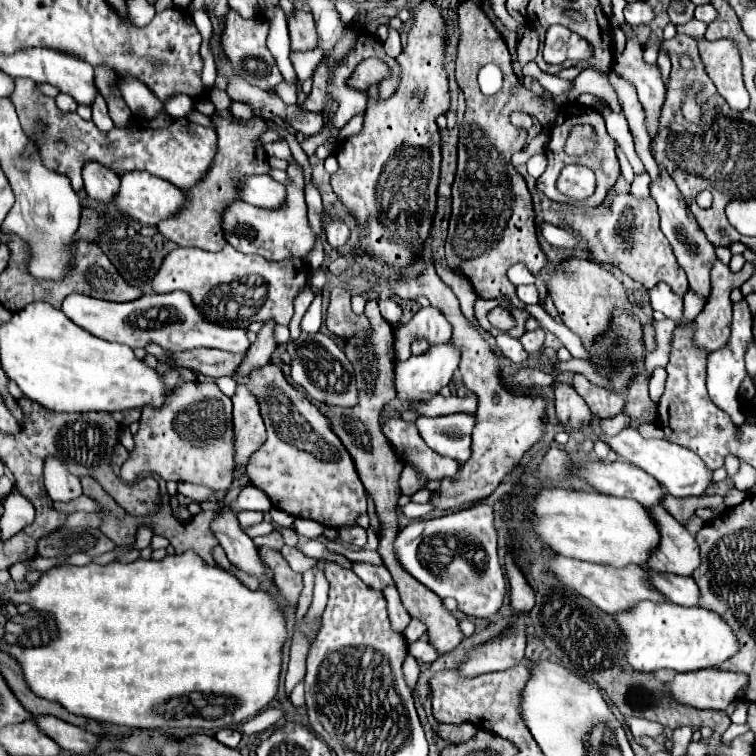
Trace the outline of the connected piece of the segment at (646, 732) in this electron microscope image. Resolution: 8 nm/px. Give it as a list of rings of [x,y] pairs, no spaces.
[[[627,717],[625,718],[625,722],[629,725],[629,729],[631,729],[634,737],[653,737],[653,739],[657,739],[657,737],[665,735],[665,729],[661,725],[651,723],[651,721],[642,717]]]

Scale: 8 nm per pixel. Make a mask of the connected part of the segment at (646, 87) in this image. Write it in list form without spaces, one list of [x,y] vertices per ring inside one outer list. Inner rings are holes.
[[[625,21],[620,24],[620,28],[627,37],[627,43],[625,51],[615,59],[613,69],[635,85],[639,101],[643,103],[647,113],[647,131],[651,137],[655,137],[659,123],[659,109],[665,97],[661,69],[659,65],[651,65],[643,59],[643,48],[634,41],[633,30]]]

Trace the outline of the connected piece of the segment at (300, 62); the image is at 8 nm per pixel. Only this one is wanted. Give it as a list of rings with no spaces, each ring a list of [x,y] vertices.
[[[313,49],[313,51],[307,51],[307,53],[297,53],[297,51],[291,51],[291,63],[295,67],[295,73],[299,77],[299,81],[305,81],[307,77],[313,75],[313,69],[317,65],[317,61],[323,59],[323,49]]]

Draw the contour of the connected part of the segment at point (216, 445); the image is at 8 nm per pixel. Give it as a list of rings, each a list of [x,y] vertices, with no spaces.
[[[213,381],[183,383],[173,389],[165,407],[157,411],[145,407],[141,411],[135,451],[129,451],[129,459],[121,467],[121,479],[131,483],[141,473],[157,473],[165,481],[187,481],[213,491],[231,487],[235,475],[231,399]]]

